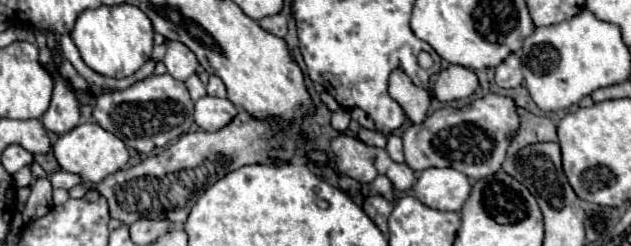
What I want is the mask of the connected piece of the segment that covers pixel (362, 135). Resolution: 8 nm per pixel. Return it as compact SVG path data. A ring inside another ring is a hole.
M362 128L357 134L357 138L362 141L364 144L373 147L385 148L386 147L386 135L382 135L382 133L374 133L374 131L370 131L370 133L366 133L368 129Z

